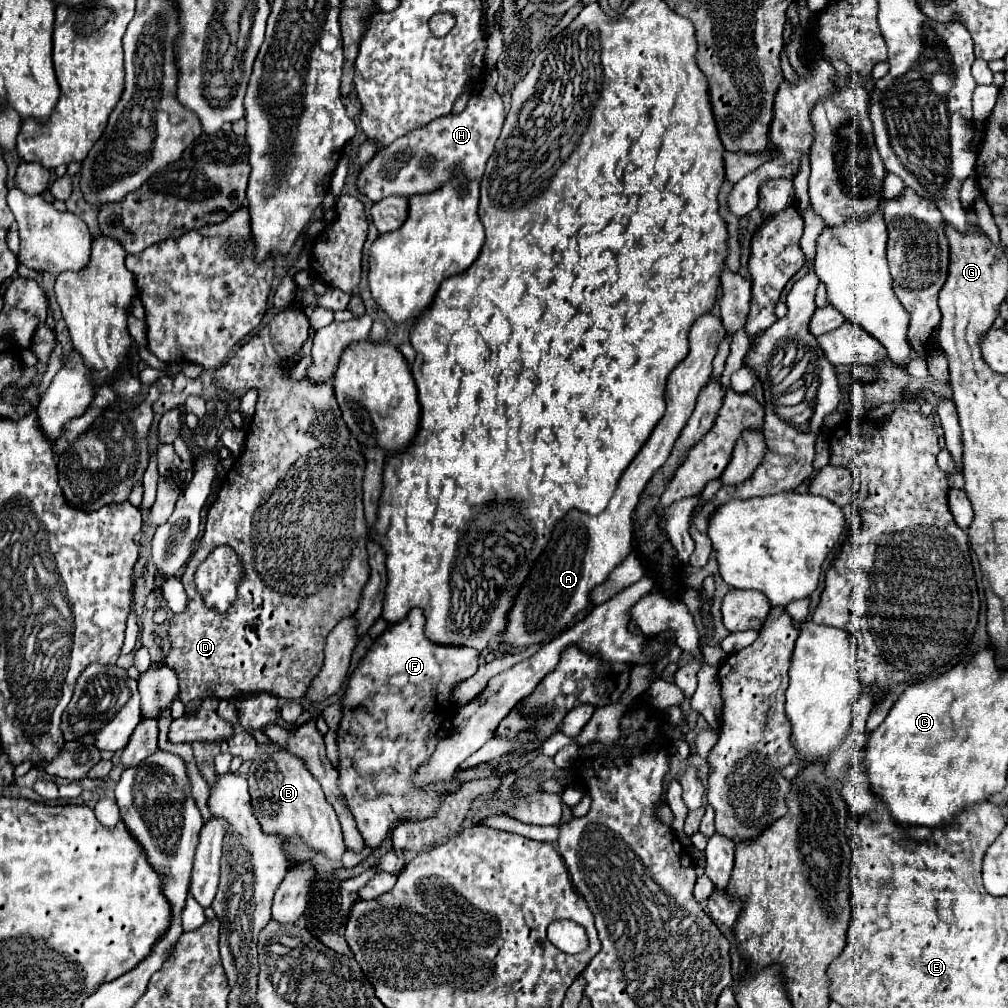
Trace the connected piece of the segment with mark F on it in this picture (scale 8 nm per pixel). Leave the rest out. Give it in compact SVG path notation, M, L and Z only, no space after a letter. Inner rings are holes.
M413 609L401 623L387 627L387 631L373 643L361 665L353 671L347 691L343 695L343 719L339 725L339 787L345 793L347 805L353 811L357 819L357 827L361 837L367 845L379 847L389 829L395 827L401 819L417 821L431 817L445 795L455 793L459 789L455 779L447 779L445 783L431 785L427 789L413 789L411 781L415 777L415 769L429 759L435 745L445 739L449 727L451 727L451 713L453 709L445 709L445 705L451 705L451 689L475 675L477 663L479 663L479 651L467 649L467 647L443 647L431 643L425 633L425 617L421 609ZM439 713L447 713L447 717L441 715L439 725L435 725L435 719Z

